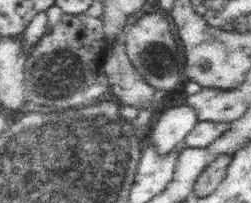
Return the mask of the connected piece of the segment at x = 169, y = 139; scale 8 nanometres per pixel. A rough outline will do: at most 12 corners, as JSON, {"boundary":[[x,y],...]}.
{"boundary":[[190,103],[163,108],[151,138],[161,154],[200,122]]}

